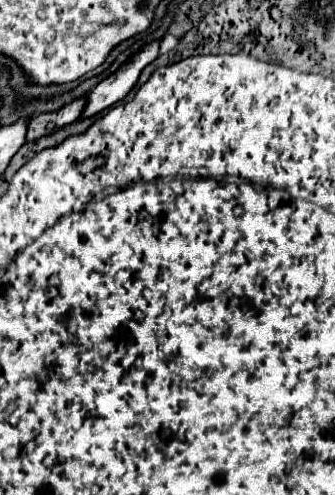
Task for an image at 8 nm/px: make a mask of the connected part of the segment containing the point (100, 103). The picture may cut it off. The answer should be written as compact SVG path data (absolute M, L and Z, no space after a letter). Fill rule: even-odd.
M154 41L150 45L146 45L136 57L132 57L118 73L110 75L108 79L104 79L102 83L98 83L86 97L86 107L80 115L80 119L88 119L98 115L100 111L108 109L110 105L118 103L120 99L124 99L128 95L128 91L136 85L142 69L154 61L158 57L158 45L160 41Z

